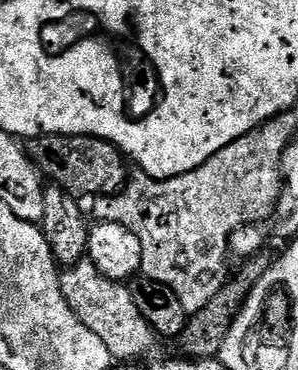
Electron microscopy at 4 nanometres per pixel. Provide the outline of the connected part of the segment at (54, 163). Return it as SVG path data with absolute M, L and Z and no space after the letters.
M45 134L30 139L29 157L48 183L59 186L79 200L114 196L129 181L128 159L122 150L104 138L88 138L81 134Z

